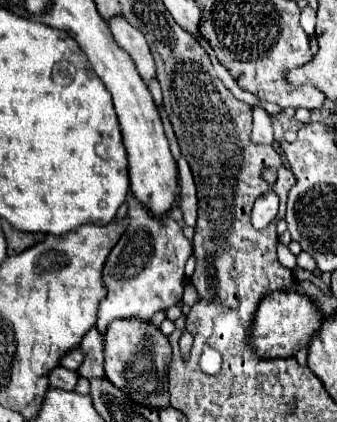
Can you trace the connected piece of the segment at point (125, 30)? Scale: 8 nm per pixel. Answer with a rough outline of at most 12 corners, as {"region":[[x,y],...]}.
{"region":[[120,16],[110,18],[118,46],[132,56],[142,80],[156,74],[154,58],[140,30]]}

